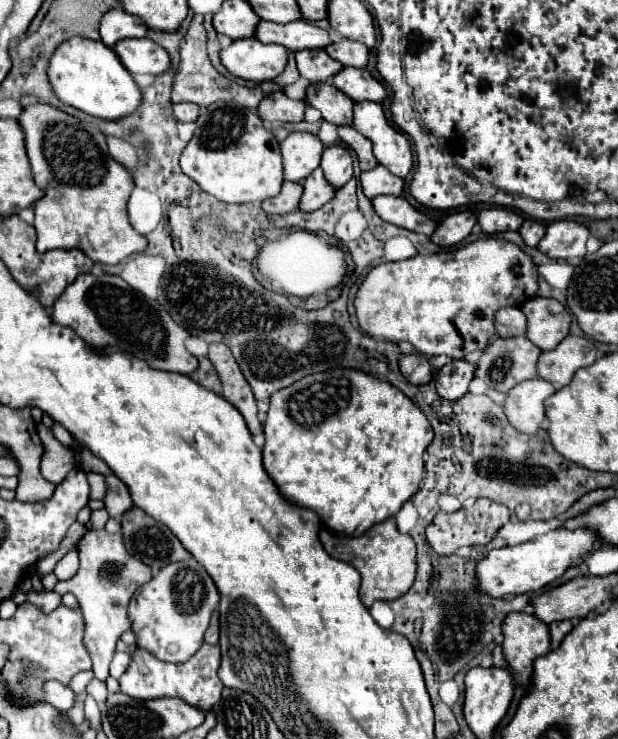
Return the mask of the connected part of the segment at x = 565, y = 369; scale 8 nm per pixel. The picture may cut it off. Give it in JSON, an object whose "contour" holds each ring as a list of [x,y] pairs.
{"contour":[[[568,335],[556,349],[540,355],[538,377],[548,379],[556,387],[564,387],[572,381],[576,369],[596,361],[596,353],[598,349],[590,339]]]}

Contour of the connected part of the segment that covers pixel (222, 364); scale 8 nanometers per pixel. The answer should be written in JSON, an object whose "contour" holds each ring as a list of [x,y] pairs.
{"contour":[[[212,343],[208,351],[210,361],[214,363],[220,379],[222,379],[222,397],[230,401],[246,419],[248,429],[252,435],[262,433],[262,423],[258,421],[258,411],[256,411],[256,401],[250,391],[248,381],[244,379],[238,363],[232,357],[232,351],[224,343]]]}

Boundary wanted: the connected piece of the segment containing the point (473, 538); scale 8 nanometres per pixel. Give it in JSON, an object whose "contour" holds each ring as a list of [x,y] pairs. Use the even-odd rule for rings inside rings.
{"contour":[[[487,498],[476,499],[473,506],[462,507],[453,513],[438,513],[425,530],[425,535],[430,547],[438,555],[452,555],[464,545],[486,545],[494,539],[496,531],[510,519],[508,507],[500,505]]]}

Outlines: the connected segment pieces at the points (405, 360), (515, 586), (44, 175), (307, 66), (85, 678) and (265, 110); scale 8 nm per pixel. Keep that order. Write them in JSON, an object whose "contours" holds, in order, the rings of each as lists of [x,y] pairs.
{"contours":[[[[420,353],[400,355],[400,371],[414,385],[426,385],[428,381],[432,381],[432,367]]],[[[558,527],[544,535],[534,537],[532,541],[514,545],[514,547],[500,547],[492,549],[482,561],[476,565],[476,589],[488,597],[502,599],[506,595],[522,595],[530,591],[538,591],[558,579],[576,557],[584,557],[588,551],[594,549],[598,543],[592,531],[584,529],[566,529]]],[[[48,103],[26,105],[18,117],[18,123],[24,131],[26,153],[34,171],[34,181],[44,191],[44,197],[34,203],[34,213],[36,213],[34,229],[38,233],[36,249],[40,253],[50,249],[80,249],[92,261],[106,265],[118,265],[132,253],[146,251],[148,247],[146,237],[136,233],[126,213],[126,203],[134,189],[134,179],[116,159],[112,159],[112,155],[108,153],[104,133],[98,129],[98,125],[84,121],[84,131],[82,131],[78,117]]],[[[298,51],[296,53],[298,71],[302,77],[306,77],[310,83],[328,83],[336,73],[340,73],[344,67],[342,63],[336,63],[326,51]]],[[[88,669],[88,671],[80,671],[74,679],[72,679],[72,683],[70,683],[70,689],[72,691],[76,691],[76,693],[82,693],[84,691],[84,687],[90,683],[90,679],[94,677],[94,671],[92,669]]],[[[274,91],[270,95],[266,95],[260,105],[258,105],[258,115],[266,121],[284,121],[284,123],[292,123],[292,121],[302,121],[304,119],[304,111],[306,111],[306,101],[296,101],[290,99],[284,91]]]]}

